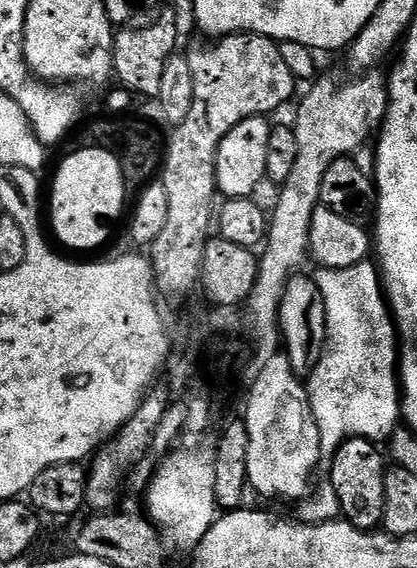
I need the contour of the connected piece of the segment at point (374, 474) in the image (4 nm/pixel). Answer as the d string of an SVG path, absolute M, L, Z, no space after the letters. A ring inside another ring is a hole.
M349 439L331 457L328 486L341 503L344 522L355 525L360 531L375 531L383 524L387 459L383 451L381 456L381 451L382 448L370 439Z

